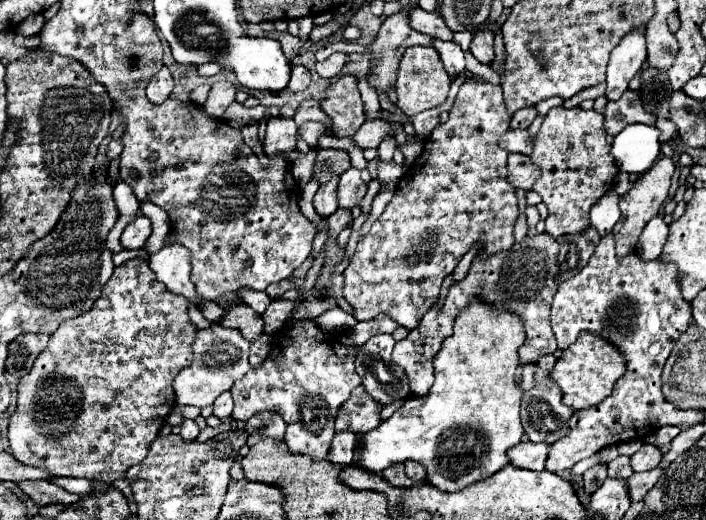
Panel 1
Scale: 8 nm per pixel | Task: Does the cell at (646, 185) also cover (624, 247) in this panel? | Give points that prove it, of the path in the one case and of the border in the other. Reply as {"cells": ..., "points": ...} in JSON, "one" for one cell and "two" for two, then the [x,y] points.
{"cells":"one","points":[[638,219]]}

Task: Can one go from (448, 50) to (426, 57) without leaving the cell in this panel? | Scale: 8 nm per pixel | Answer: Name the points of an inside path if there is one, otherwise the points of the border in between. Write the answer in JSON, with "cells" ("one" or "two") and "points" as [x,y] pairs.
{"cells":"two","points":[[432,47],[435,48],[435,50],[437,50],[439,56],[441,57],[441,60],[443,61],[443,66],[445,67],[445,70],[453,78]]}

